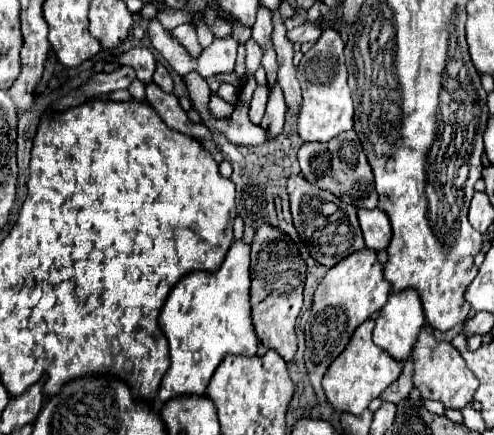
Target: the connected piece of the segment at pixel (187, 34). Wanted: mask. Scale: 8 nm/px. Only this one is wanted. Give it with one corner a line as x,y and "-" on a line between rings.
182,24
182,26
176,26
174,30
170,30
170,36
172,38
176,38
194,58
196,56
200,56
200,52
202,52
202,48
200,48
200,44
196,42
196,30
190,26
190,24

